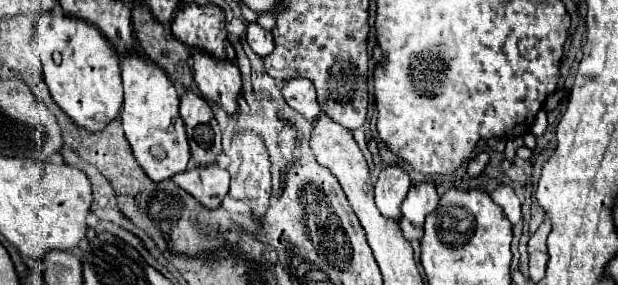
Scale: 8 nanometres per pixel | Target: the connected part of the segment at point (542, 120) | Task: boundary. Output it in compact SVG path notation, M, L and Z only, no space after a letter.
M540 109L538 115L536 115L536 121L534 121L532 129L530 129L530 133L532 133L534 137L542 137L544 131L546 131L546 127L548 127L548 117L546 117L546 111Z

